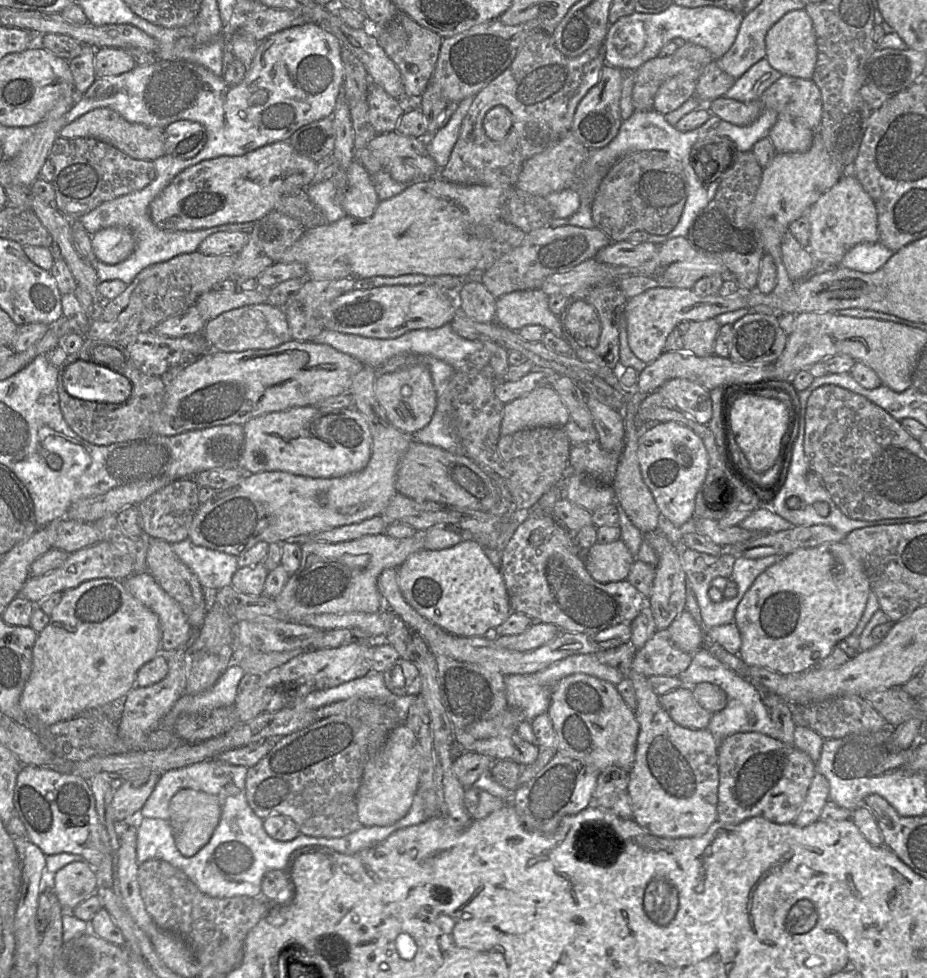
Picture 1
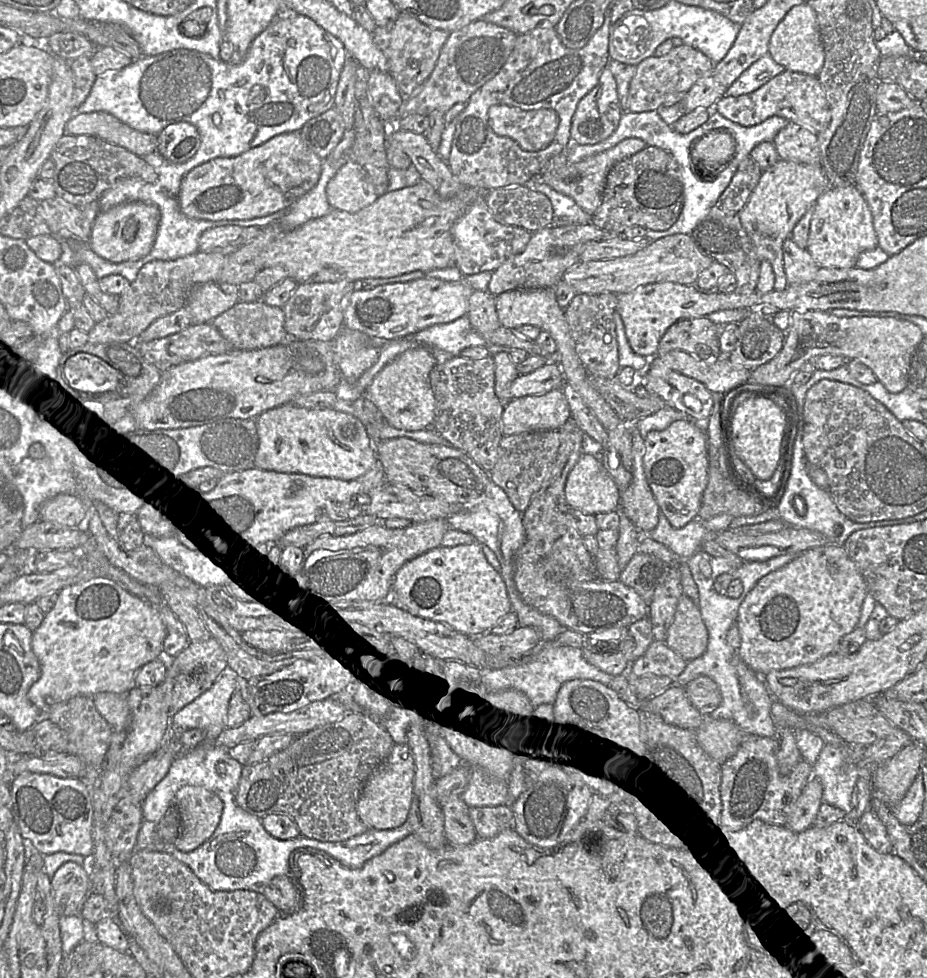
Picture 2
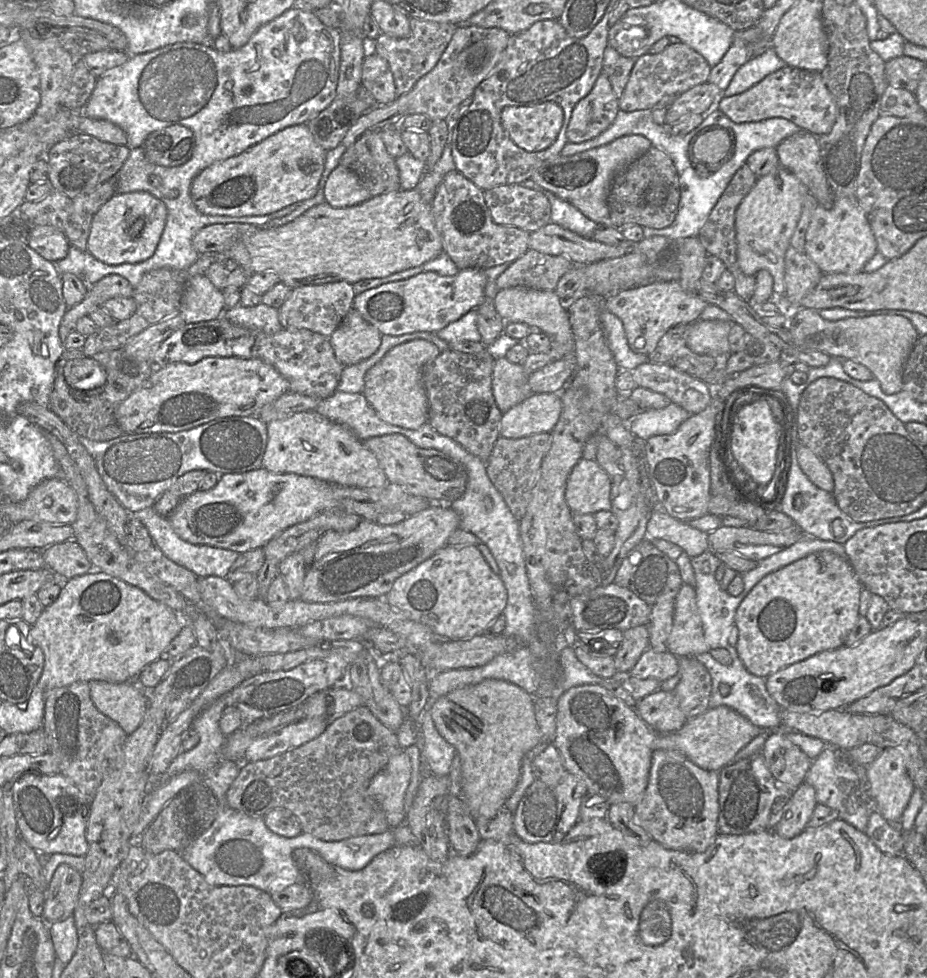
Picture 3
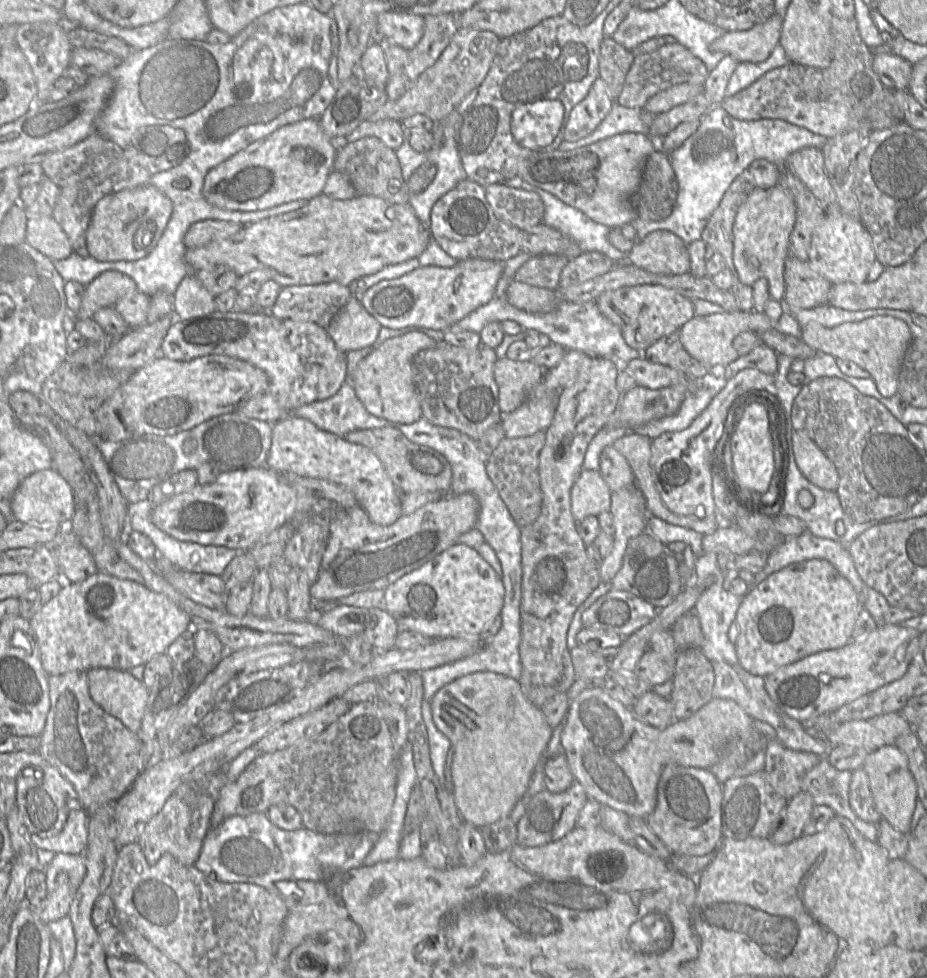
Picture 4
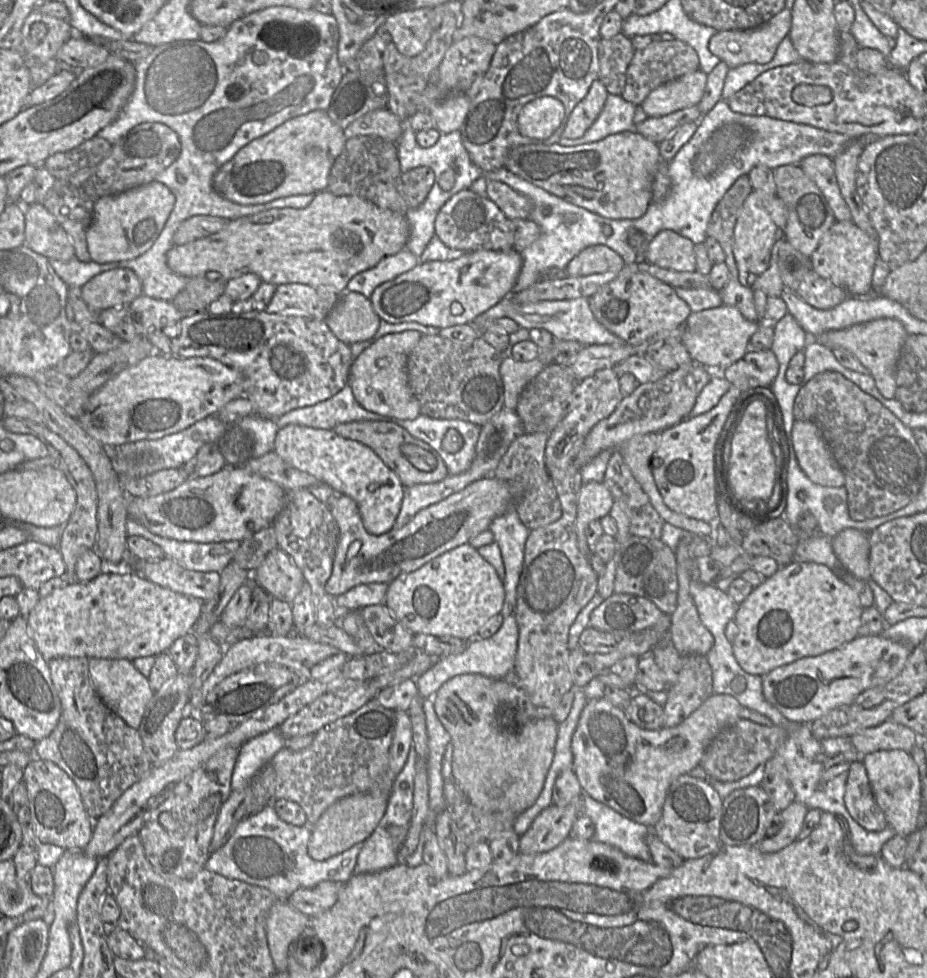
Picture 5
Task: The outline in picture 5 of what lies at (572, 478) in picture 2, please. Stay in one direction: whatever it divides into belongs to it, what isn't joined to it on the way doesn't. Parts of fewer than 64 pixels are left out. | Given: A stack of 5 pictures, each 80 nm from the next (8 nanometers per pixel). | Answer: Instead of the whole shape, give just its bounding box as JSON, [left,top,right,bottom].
[576,482,614,559]

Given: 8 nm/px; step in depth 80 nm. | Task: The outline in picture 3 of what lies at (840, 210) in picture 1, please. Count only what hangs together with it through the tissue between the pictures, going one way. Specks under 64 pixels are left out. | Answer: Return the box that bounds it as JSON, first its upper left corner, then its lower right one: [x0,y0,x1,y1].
[805,197,877,274]

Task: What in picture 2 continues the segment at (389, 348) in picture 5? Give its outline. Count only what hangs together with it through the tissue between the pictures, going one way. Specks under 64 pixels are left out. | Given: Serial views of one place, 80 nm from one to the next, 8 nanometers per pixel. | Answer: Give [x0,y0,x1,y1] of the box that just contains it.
[367,348,436,431]

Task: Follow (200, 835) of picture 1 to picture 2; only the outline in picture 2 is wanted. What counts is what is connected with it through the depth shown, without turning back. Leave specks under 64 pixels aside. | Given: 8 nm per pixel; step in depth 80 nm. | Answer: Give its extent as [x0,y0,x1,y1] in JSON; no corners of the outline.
[174,786,223,852]

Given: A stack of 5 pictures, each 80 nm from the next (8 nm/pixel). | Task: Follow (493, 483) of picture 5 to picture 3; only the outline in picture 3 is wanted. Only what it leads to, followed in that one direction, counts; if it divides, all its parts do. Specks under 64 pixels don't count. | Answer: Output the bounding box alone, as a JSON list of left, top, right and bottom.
[300,503,460,603]

